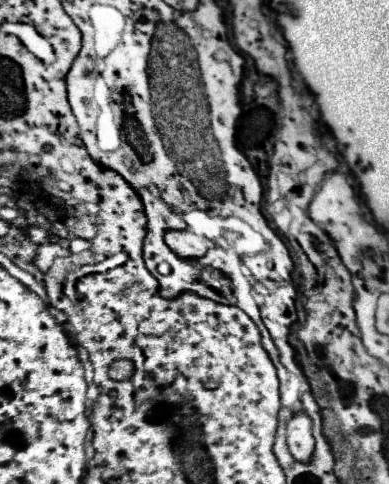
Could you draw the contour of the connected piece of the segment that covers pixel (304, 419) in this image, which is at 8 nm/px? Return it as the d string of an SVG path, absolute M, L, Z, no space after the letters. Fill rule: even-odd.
M298 412L290 418L288 428L286 428L286 440L288 440L290 454L298 462L308 464L312 460L310 446L316 448L316 440L312 436L312 420L306 412Z

